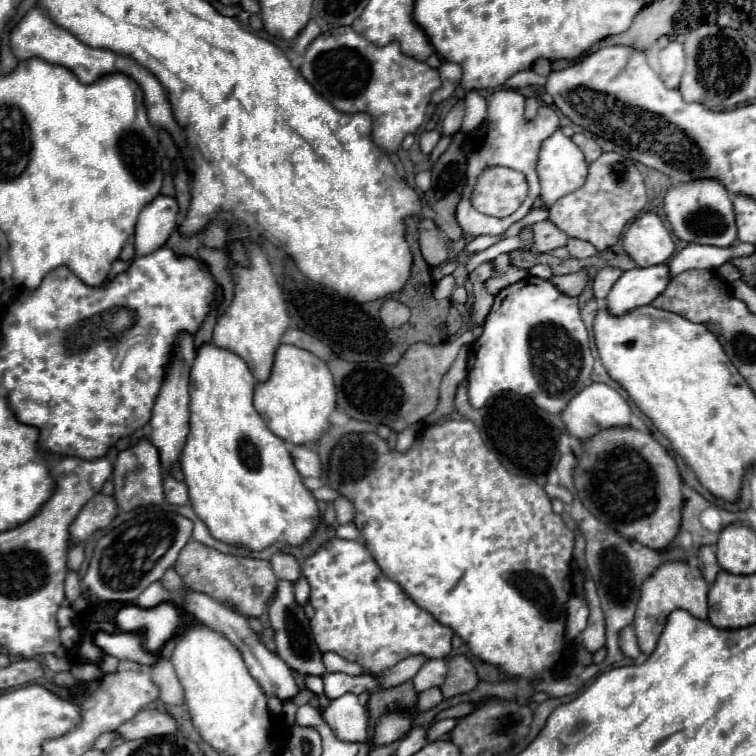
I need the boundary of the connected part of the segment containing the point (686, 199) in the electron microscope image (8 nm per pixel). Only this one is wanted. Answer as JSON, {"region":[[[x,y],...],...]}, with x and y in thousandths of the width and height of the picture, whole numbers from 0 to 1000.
{"region":[[[909,239],[909,245],[893,242],[880,255],[877,276],[885,290],[885,298],[890,300],[890,308],[901,319],[922,324],[964,327],[975,316],[967,255],[956,250],[956,242],[951,239]]]}

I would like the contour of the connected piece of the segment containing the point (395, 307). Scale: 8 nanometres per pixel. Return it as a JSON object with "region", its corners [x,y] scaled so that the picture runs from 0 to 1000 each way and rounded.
{"region":[[[509,396],[504,403],[504,425],[509,427],[512,435],[522,435],[530,433],[533,427],[538,427],[541,419],[541,409],[525,398],[525,396]]]}

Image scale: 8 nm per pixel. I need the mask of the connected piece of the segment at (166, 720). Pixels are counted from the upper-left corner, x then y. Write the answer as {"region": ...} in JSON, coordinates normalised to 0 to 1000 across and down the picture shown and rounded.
{"region":[[[187,938],[173,954],[165,954],[155,970],[163,978],[192,978],[237,970],[237,959],[224,943],[216,943],[210,938]]]}

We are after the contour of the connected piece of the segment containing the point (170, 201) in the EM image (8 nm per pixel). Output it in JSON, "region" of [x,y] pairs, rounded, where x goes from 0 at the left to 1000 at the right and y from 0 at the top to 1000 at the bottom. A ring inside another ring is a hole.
{"region":[[[210,258],[184,284],[179,303],[179,332],[181,340],[197,337],[216,327],[224,311],[231,306],[237,274],[229,261]]]}

